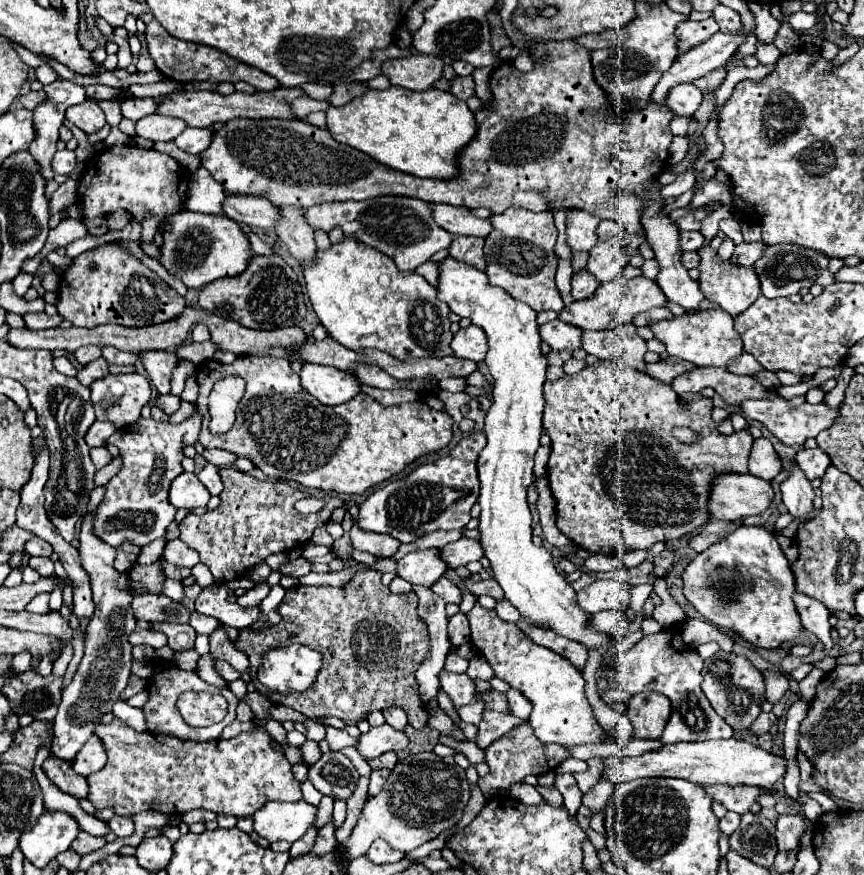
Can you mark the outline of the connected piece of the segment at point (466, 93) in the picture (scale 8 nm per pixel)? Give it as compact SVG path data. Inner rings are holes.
M457 77L455 81L451 81L451 93L455 93L455 97L467 101L469 97L475 95L475 81L473 77Z

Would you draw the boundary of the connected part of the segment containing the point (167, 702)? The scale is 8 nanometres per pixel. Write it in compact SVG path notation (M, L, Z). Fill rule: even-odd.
M155 661L155 673L153 677L149 679L149 691L151 691L151 699L145 703L143 707L143 713L147 717L147 727L149 731L155 731L155 733L161 733L161 735L173 735L173 737L179 737L179 739L185 739L185 741L215 741L219 739L221 731L231 723L235 721L237 717L237 705L239 705L239 699L229 691L229 689L217 689L209 683L205 683L195 671L181 671L177 669L177 665L173 661L169 663L163 663L163 661ZM187 691L211 691L211 693L221 693L227 703L229 703L229 713L223 721L215 723L215 725L209 725L209 727L191 727L183 721L179 709L177 709L177 699L187 693Z

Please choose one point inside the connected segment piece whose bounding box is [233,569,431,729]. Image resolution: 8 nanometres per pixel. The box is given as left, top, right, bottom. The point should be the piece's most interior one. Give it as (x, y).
(373, 641)

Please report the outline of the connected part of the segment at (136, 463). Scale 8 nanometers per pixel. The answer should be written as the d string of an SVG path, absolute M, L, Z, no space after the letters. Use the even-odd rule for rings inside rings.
M197 413L179 425L139 419L139 423L119 429L115 435L111 435L109 443L115 445L123 455L123 467L107 483L107 491L95 519L95 533L101 535L105 543L117 547L127 541L143 547L165 535L167 525L175 519L177 513L177 509L169 503L169 485L179 473L183 473L183 449L187 445L195 445L199 433L201 417Z

